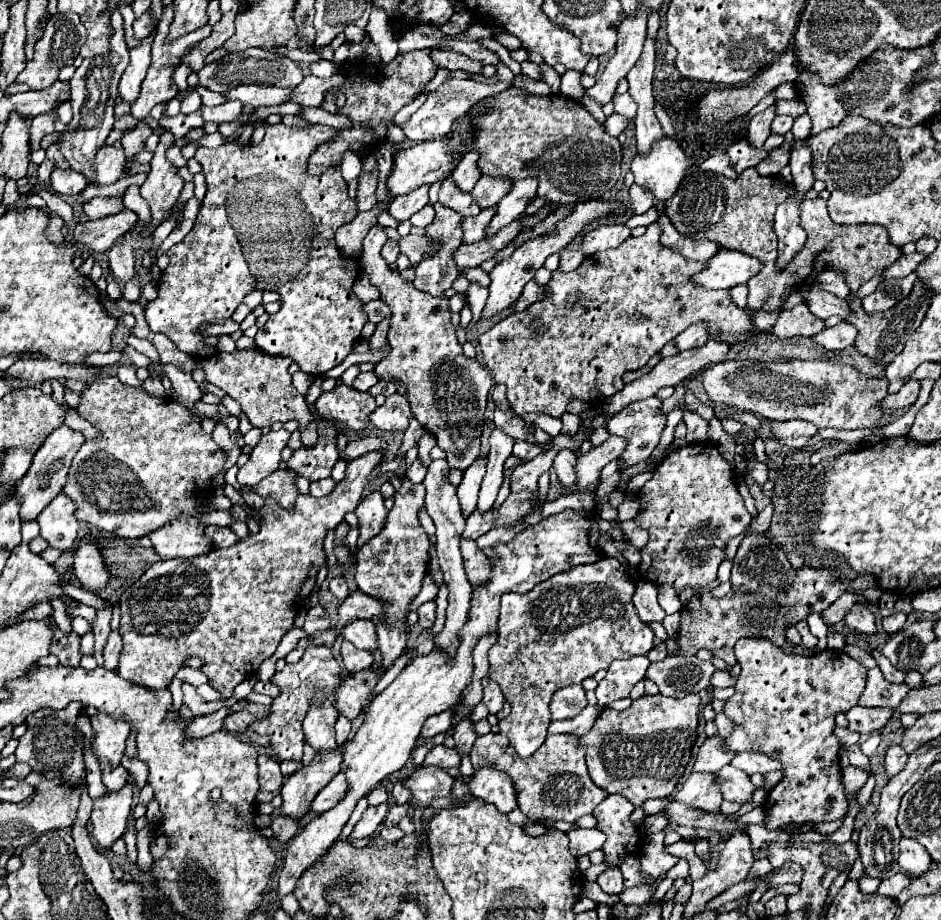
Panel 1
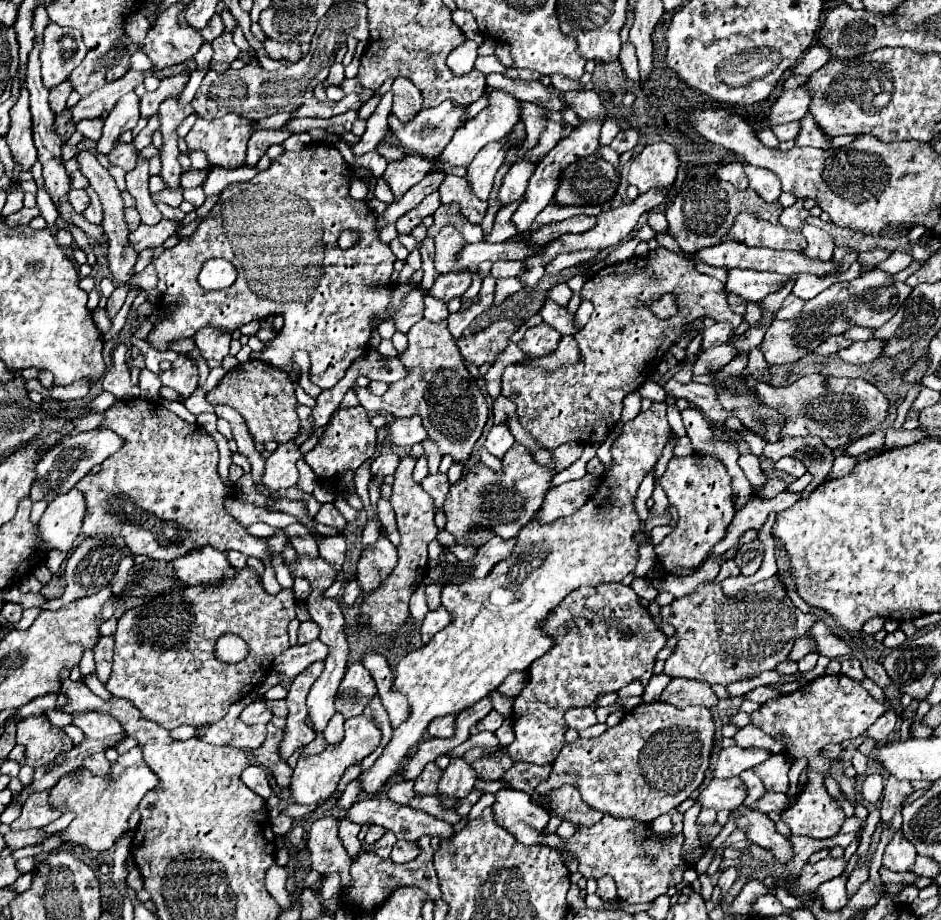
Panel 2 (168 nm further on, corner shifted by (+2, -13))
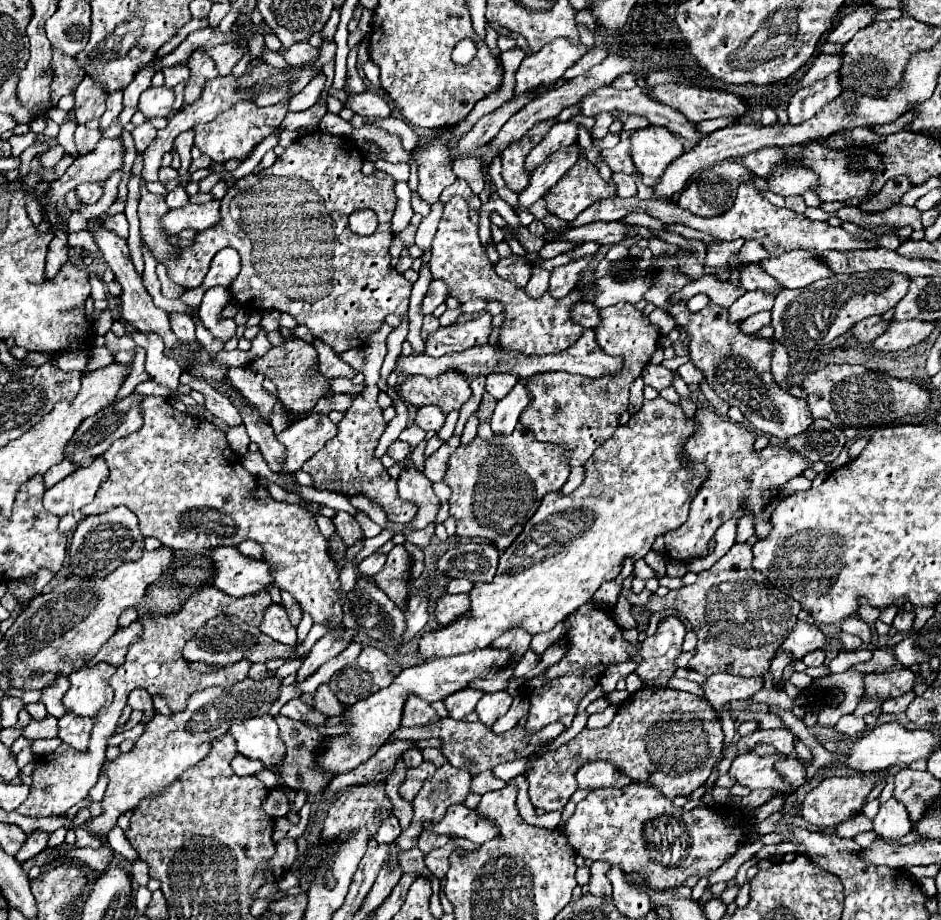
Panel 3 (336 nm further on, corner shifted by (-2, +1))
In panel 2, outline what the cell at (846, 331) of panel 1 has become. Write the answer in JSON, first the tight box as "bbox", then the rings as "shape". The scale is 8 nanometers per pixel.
{"bbox":[838,338,884,364],"shape":[[[874,338],[868,342],[854,342],[850,348],[838,352],[838,356],[848,364],[868,364],[868,362],[874,362],[876,358],[880,358],[882,350],[884,350],[882,340]]]}

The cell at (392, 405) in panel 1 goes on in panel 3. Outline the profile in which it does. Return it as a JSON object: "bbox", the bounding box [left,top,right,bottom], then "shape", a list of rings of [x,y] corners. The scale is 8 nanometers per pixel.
{"bbox":[414,406,444,432],"shape":[[[420,406],[418,410],[416,410],[416,418],[414,418],[414,422],[422,428],[422,430],[426,430],[426,432],[438,432],[440,428],[442,428],[442,424],[444,424],[444,416],[440,414],[440,410],[436,408],[436,406]]]}

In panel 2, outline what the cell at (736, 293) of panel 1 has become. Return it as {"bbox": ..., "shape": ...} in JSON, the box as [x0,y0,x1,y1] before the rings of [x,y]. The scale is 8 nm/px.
{"bbox":[744,302,762,326],"shape":[[[748,302],[748,312],[746,312],[744,318],[750,326],[760,326],[762,324],[762,312],[754,302]]]}

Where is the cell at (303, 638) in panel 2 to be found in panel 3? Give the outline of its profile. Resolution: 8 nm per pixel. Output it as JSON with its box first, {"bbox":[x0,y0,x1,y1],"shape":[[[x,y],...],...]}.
{"bbox":[260,604,298,646],"shape":[[[272,604],[266,608],[260,630],[264,634],[268,634],[270,638],[274,638],[276,642],[282,642],[282,644],[294,646],[298,642],[298,632],[288,618],[288,610],[280,604]]]}

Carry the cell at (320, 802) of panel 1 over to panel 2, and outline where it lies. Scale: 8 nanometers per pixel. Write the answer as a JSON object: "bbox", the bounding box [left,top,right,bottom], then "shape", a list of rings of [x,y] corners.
{"bbox":[348,800,454,842],"shape":[[[362,800],[356,802],[352,808],[348,808],[348,816],[356,824],[378,824],[386,830],[394,832],[398,840],[410,840],[416,842],[422,836],[438,836],[442,840],[448,840],[448,836],[454,836],[454,826],[438,820],[426,812],[412,810],[408,806],[400,806],[392,800]]]}

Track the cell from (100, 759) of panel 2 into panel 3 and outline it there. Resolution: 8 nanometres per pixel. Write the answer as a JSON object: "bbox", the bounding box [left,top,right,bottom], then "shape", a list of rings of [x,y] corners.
{"bbox":[58,712,94,752],"shape":[[[68,712],[64,718],[58,720],[58,728],[60,728],[60,738],[66,744],[70,744],[80,752],[88,750],[90,732],[94,728],[94,722],[90,718],[78,718],[76,714]]]}

